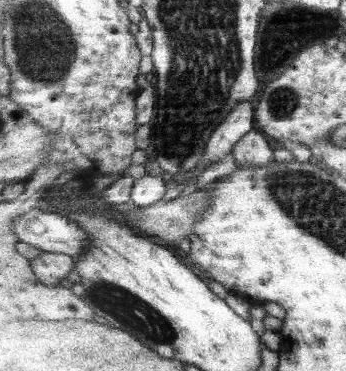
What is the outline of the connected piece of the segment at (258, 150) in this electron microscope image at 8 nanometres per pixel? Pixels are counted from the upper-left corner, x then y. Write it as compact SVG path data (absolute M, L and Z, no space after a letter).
M255 128L234 147L232 154L237 166L264 167L273 160L274 148L270 146L266 134Z

